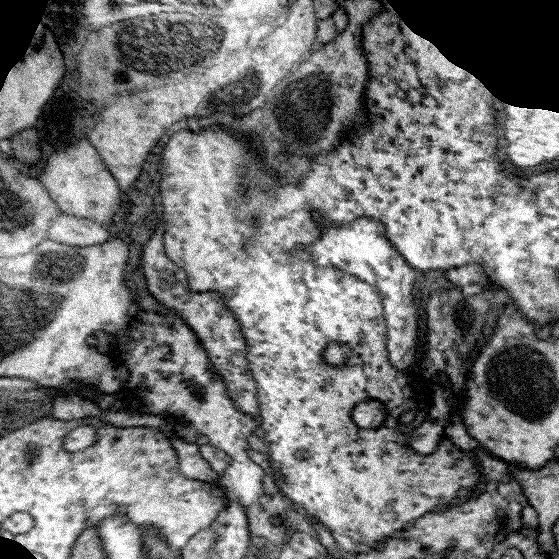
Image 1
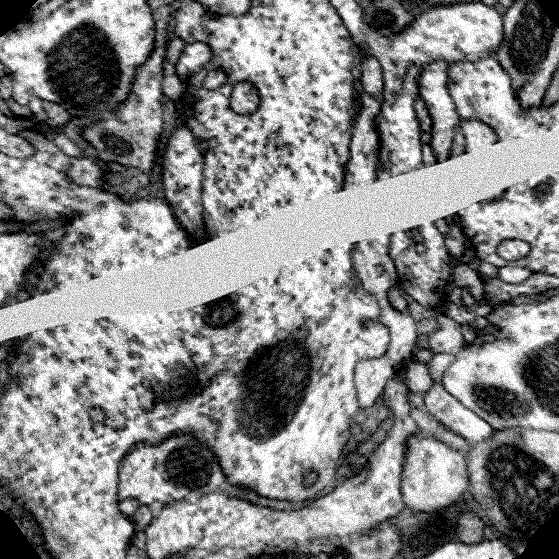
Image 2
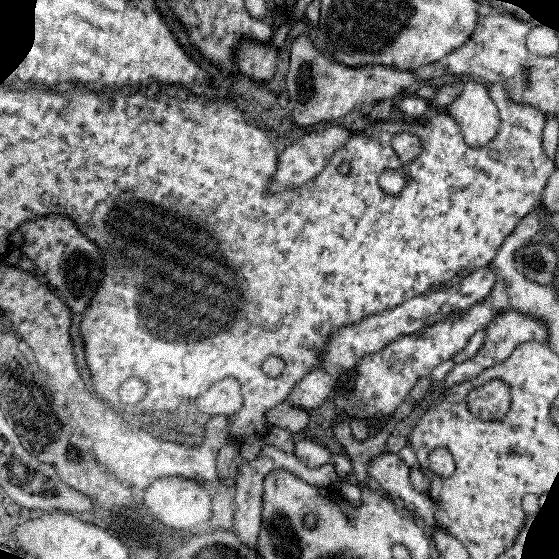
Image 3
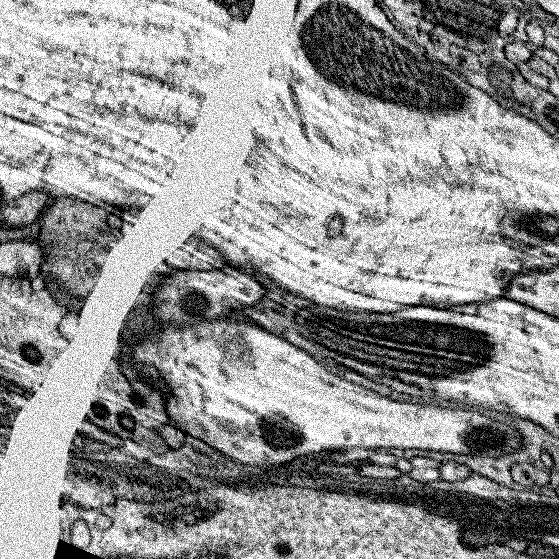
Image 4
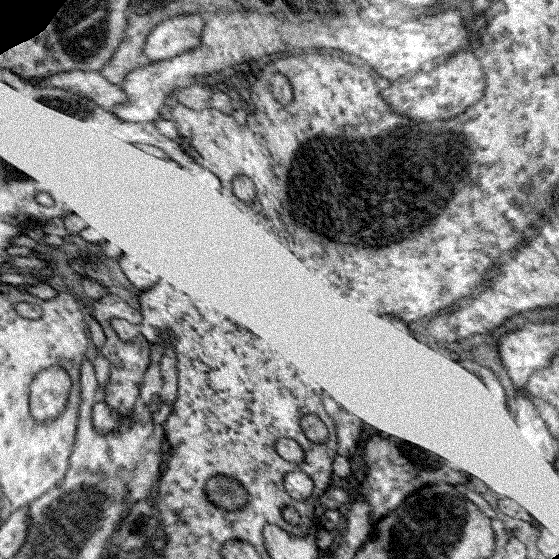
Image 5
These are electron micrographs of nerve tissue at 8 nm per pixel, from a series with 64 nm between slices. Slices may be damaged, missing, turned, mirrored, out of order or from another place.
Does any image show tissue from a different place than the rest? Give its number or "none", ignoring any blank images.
4

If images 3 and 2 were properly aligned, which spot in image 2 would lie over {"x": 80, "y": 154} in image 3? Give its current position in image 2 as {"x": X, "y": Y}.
{"x": 79, "y": 403}

